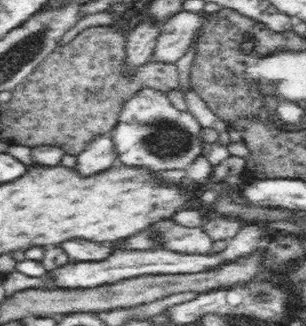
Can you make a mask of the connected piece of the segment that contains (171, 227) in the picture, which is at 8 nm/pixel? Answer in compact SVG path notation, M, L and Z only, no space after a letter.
M171 219L160 220L160 223L148 228L159 232L159 242L163 242L164 250L172 250L181 254L213 253L212 238L201 226L185 228L174 225Z

